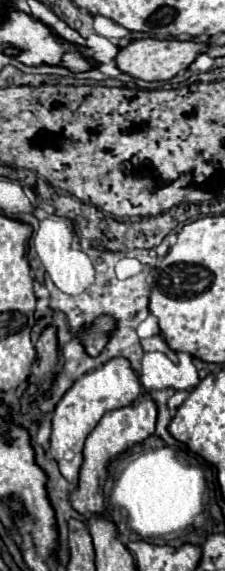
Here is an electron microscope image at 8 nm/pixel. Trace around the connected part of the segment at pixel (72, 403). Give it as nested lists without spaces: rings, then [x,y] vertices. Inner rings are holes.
[[[112,358],[102,368],[92,370],[92,372],[84,374],[82,378],[78,378],[72,384],[72,388],[60,398],[60,402],[56,404],[56,408],[52,412],[50,452],[56,458],[62,476],[68,482],[72,482],[72,486],[76,486],[76,482],[78,482],[78,470],[82,466],[82,448],[84,448],[86,436],[96,428],[96,424],[108,410],[116,410],[116,408],[132,404],[140,396],[140,390],[142,390],[140,380],[138,380],[136,372],[132,370],[132,366],[128,364],[128,360]],[[68,450],[74,452],[74,458],[70,462],[64,460],[64,454]]]

